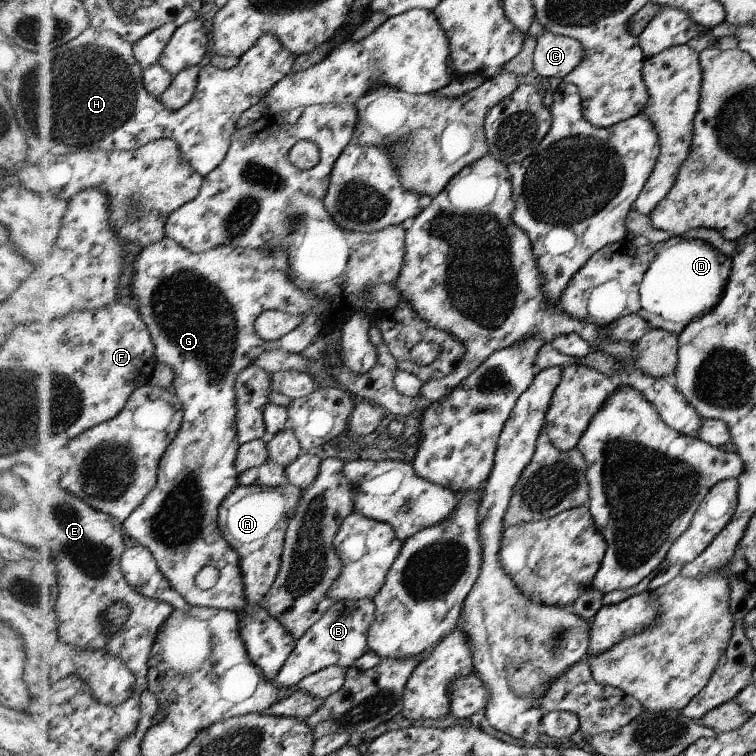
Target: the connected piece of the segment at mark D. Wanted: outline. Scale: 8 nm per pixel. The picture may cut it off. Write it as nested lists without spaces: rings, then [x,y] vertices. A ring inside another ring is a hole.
[[[671,237],[635,248],[630,239],[607,245],[587,259],[567,284],[559,305],[568,316],[608,327],[615,319],[638,314],[651,329],[680,334],[684,328],[714,310],[720,302],[731,271],[731,257],[702,239]]]

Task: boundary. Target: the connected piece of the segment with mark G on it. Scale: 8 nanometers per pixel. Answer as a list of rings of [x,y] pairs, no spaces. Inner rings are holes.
[[[166,237],[162,242],[157,242],[152,246],[144,247],[134,262],[134,275],[132,278],[132,298],[134,298],[134,304],[139,309],[140,314],[144,317],[146,324],[150,327],[152,333],[152,340],[156,344],[156,358],[159,362],[168,364],[173,367],[175,373],[175,379],[173,386],[180,396],[180,400],[184,404],[185,417],[184,426],[178,433],[178,438],[172,442],[172,446],[168,449],[160,469],[160,482],[153,490],[148,498],[144,500],[144,504],[140,508],[136,509],[136,512],[132,514],[131,518],[123,523],[126,535],[130,542],[151,548],[151,551],[156,556],[156,560],[159,560],[160,568],[164,573],[164,576],[173,584],[173,587],[188,600],[190,604],[198,605],[201,607],[214,607],[224,610],[233,610],[238,612],[238,616],[242,618],[244,616],[244,608],[248,606],[248,596],[246,596],[246,580],[244,580],[244,570],[242,570],[242,558],[240,558],[240,552],[228,542],[224,532],[222,532],[222,526],[220,526],[220,508],[224,506],[224,500],[240,486],[240,468],[236,466],[236,462],[240,458],[240,448],[244,446],[240,442],[240,424],[238,421],[238,376],[248,370],[252,365],[256,365],[258,358],[265,352],[272,352],[272,350],[287,350],[288,354],[301,355],[304,350],[311,346],[314,340],[320,336],[320,316],[322,312],[328,308],[328,302],[324,302],[322,298],[318,298],[314,292],[304,292],[300,290],[294,282],[292,282],[292,276],[288,276],[288,246],[274,246],[274,248],[236,248],[232,244],[224,244],[215,248],[214,250],[203,252],[200,254],[194,254],[190,252],[190,249],[184,248],[184,245],[178,244],[176,240]],[[267,310],[281,310],[288,312],[288,314],[302,314],[304,320],[302,324],[297,328],[294,328],[292,332],[288,333],[285,337],[278,339],[277,341],[264,340],[258,332],[256,332],[256,320],[264,314]],[[206,566],[214,566],[219,572],[220,576],[218,582],[211,588],[202,590],[198,584],[196,584],[196,578],[198,574],[206,568]]]

